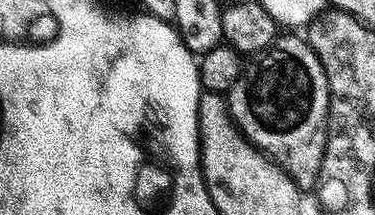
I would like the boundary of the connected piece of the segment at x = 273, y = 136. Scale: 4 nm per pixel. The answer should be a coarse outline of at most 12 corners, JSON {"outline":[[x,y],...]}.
{"outline":[[282,34],[228,94],[243,136],[318,183],[330,122],[320,58]]}

